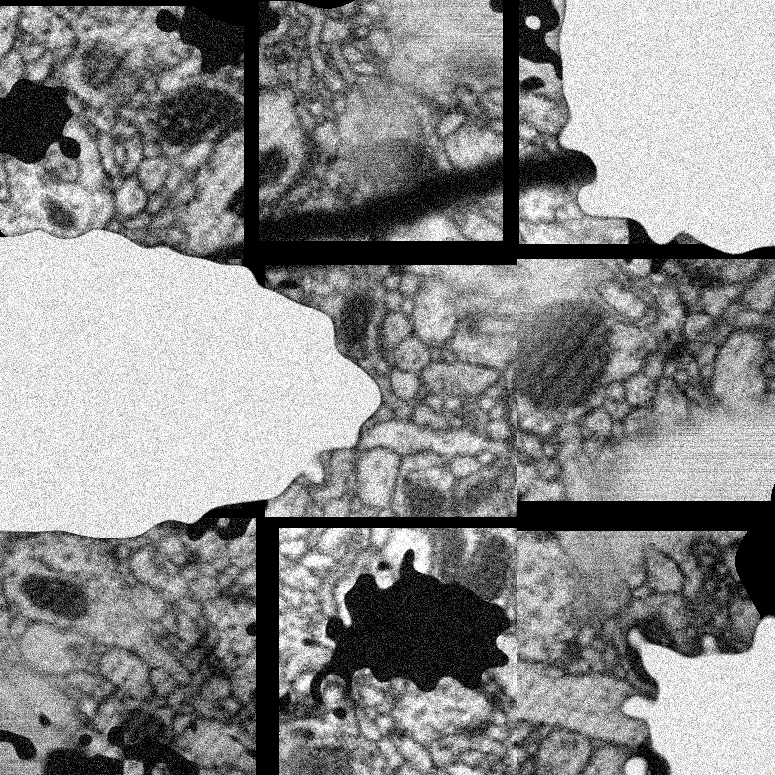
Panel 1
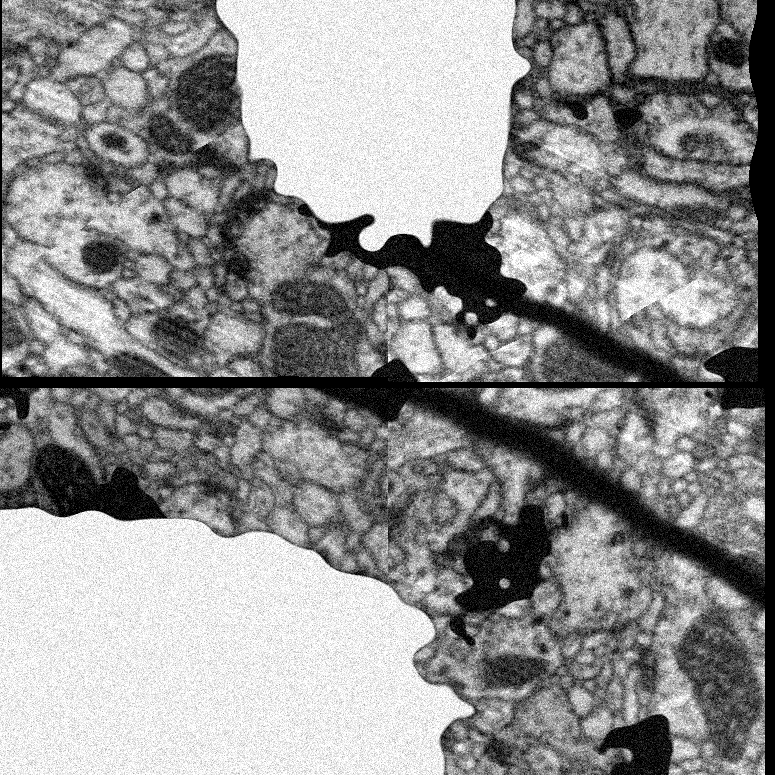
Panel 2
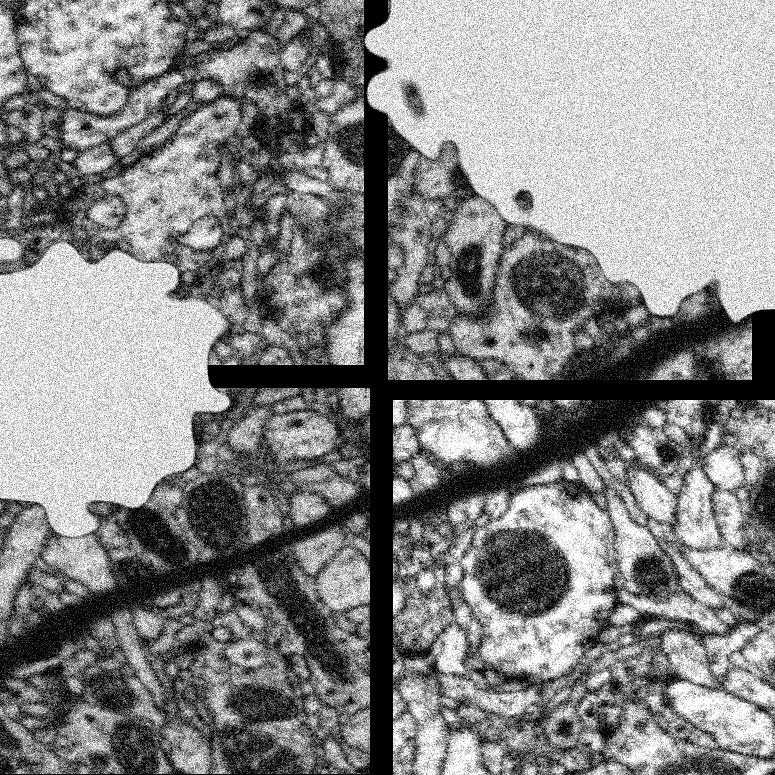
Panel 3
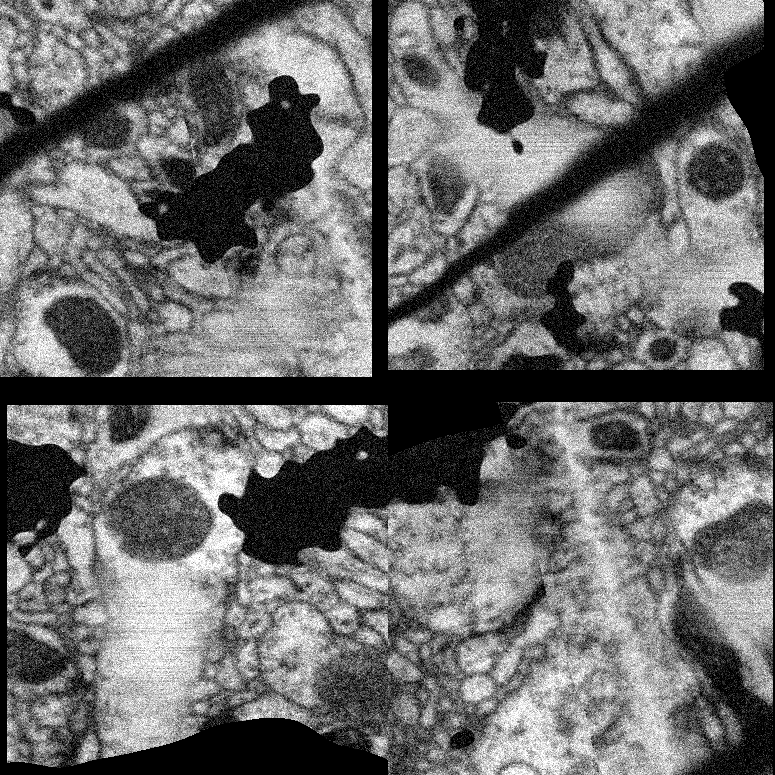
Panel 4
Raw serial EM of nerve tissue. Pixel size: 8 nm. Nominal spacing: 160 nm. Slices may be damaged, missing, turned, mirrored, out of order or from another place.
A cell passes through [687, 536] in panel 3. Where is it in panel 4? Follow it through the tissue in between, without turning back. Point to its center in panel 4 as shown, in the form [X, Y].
[318, 431]

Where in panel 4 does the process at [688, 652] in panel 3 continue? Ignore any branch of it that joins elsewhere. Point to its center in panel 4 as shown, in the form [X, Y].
[362, 597]

